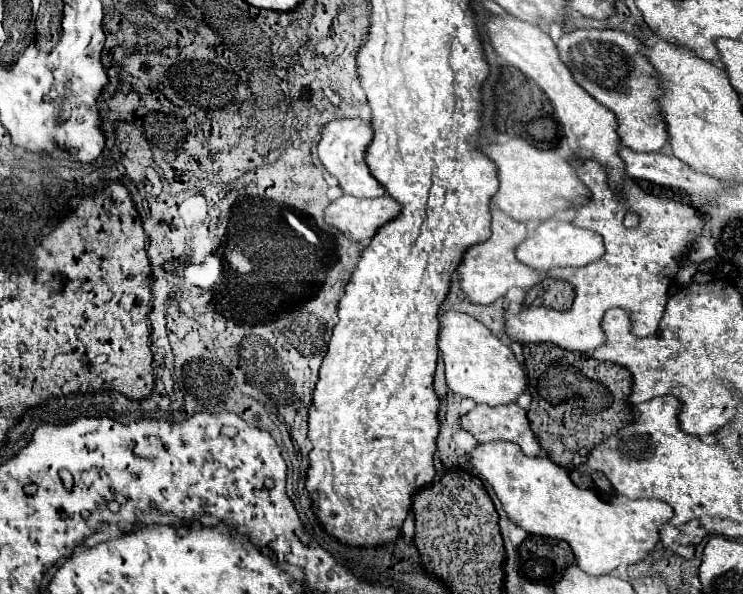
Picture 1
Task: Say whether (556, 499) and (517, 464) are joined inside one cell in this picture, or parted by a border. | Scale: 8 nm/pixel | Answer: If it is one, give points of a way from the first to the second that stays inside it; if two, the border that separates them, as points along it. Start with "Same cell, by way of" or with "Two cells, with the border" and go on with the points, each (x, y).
Same cell, by way of (551, 489), (537, 486)

